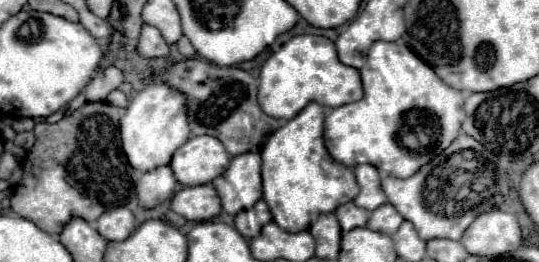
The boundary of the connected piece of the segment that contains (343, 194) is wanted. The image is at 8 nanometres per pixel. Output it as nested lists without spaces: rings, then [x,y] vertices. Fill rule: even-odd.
[[[310,102],[298,116],[272,132],[262,148],[264,200],[274,222],[286,232],[308,230],[312,214],[334,212],[338,206],[352,202],[360,192],[352,168],[328,158],[322,130],[324,110],[320,104]]]

